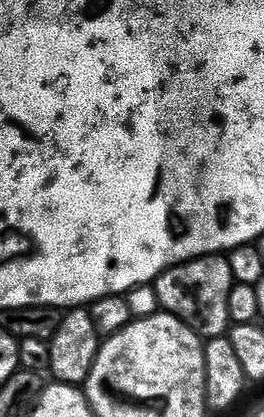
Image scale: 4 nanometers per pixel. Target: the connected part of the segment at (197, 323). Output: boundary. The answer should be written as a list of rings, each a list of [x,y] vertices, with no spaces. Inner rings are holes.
[[[224,254],[204,255],[167,269],[155,280],[160,310],[166,315],[182,319],[202,340],[224,336],[231,324],[227,313],[227,301],[235,282],[233,267]]]

